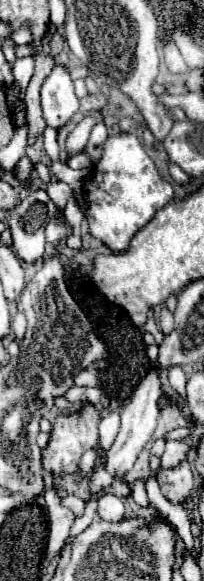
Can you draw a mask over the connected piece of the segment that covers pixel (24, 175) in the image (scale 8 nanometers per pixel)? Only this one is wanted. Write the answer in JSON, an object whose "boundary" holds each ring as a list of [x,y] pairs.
{"boundary":[[[28,157],[20,159],[20,163],[16,165],[16,171],[18,171],[18,179],[24,181],[24,183],[28,183],[28,181],[30,181],[30,173],[32,173],[32,163],[30,163],[30,159],[28,159]]]}

